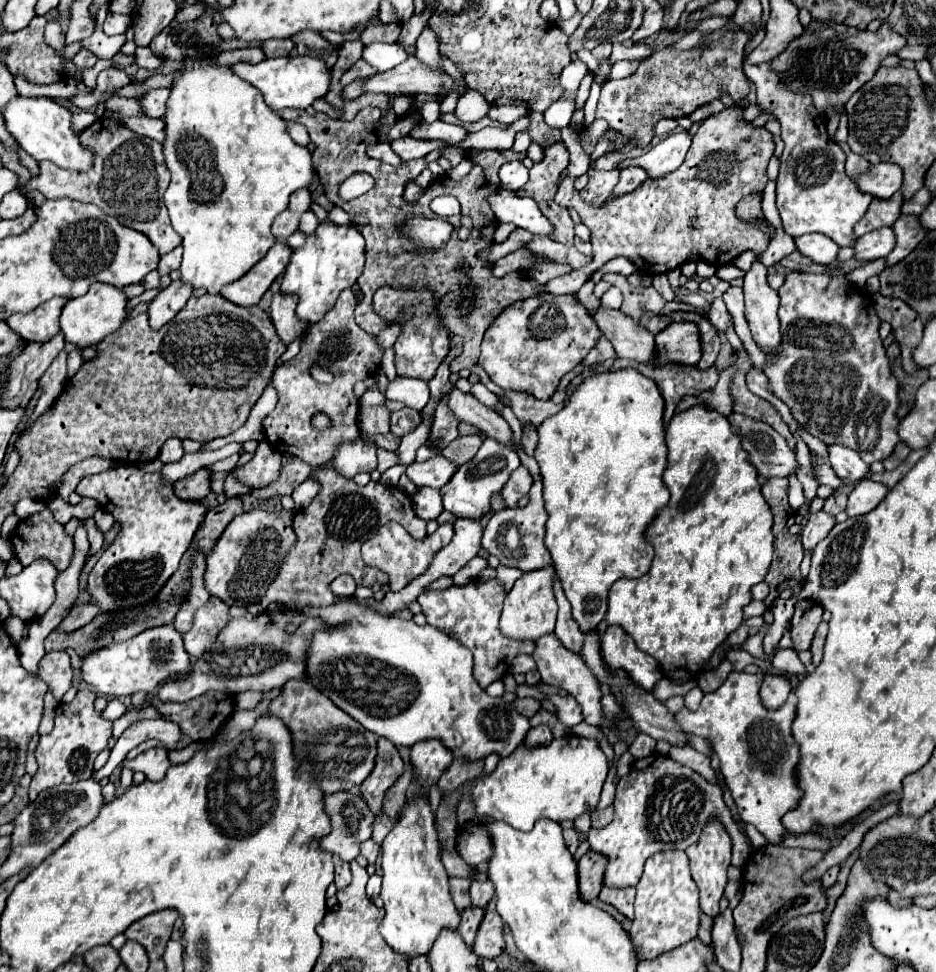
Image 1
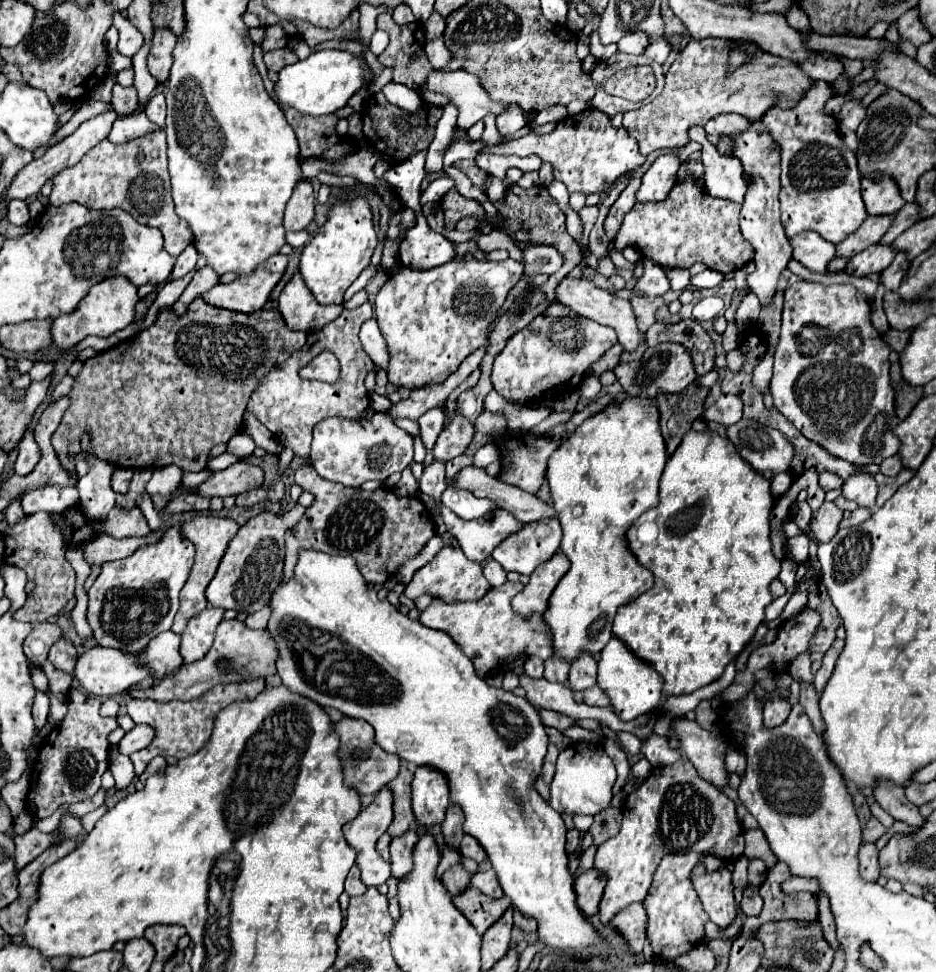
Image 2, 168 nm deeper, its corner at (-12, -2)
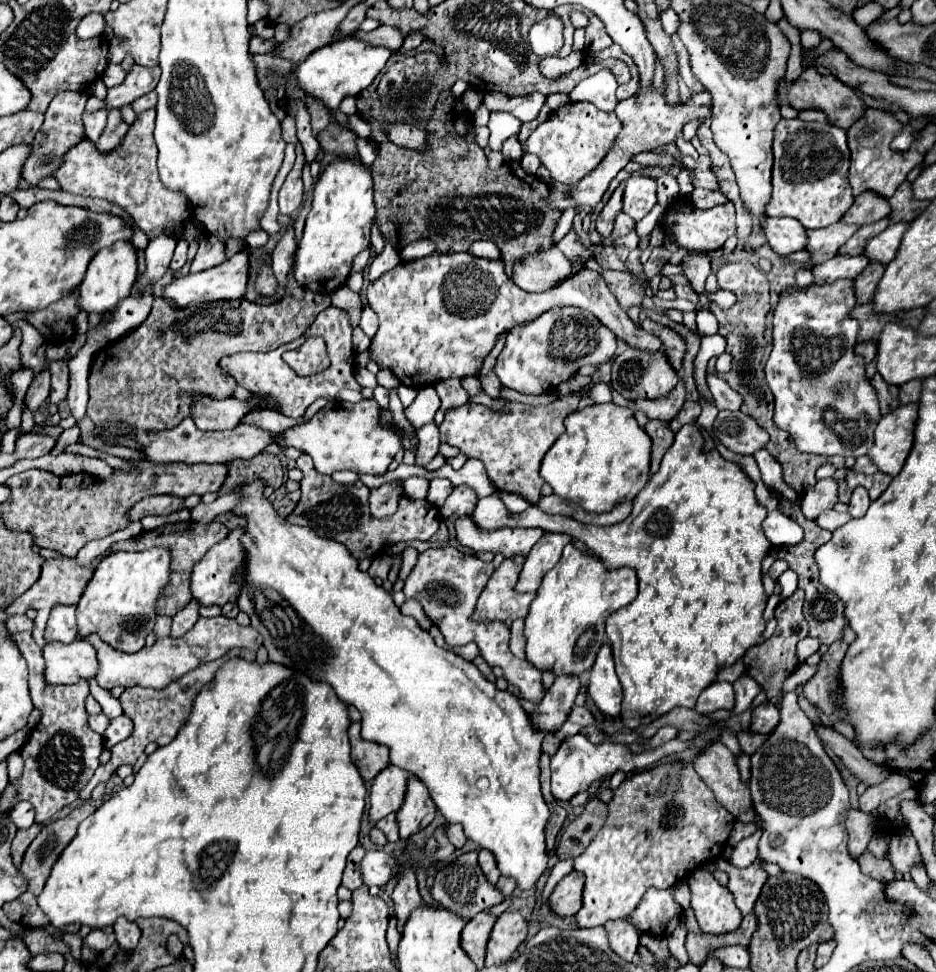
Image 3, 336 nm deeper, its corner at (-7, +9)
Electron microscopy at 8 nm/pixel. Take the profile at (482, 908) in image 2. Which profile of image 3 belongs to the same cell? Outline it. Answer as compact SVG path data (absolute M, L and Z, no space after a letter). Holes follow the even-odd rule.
M469 852L469 854L461 854L459 858L455 858L451 864L443 866L441 870L437 870L435 874L435 884L431 890L431 896L435 898L435 902L439 902L443 908L461 914L465 918L473 918L483 910L493 908L495 904L503 902L503 894L487 882L485 874L481 872L479 864L477 864L477 852Z

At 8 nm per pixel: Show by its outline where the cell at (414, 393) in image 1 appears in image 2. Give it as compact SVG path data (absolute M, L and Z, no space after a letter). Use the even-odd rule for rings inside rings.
M432 409L432 411L426 411L420 419L418 419L418 427L420 427L420 437L422 437L422 443L428 451L423 465L429 465L434 460L432 454L432 447L444 427L444 411L442 409Z

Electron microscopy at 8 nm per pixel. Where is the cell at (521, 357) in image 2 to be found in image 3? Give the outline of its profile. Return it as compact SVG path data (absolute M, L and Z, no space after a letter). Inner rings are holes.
M551 310L531 320L523 328L509 332L505 348L501 350L495 374L501 384L523 394L543 394L559 382L569 380L585 364L609 362L615 354L615 334L603 326L593 314L581 310ZM555 326L561 326L555 330Z

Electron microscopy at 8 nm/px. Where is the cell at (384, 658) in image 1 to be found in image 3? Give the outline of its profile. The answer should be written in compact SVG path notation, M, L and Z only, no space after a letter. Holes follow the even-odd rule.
M257 480L255 484L243 486L239 490L243 494L243 502L239 502L233 508L233 512L247 518L247 526L245 526L245 534L243 534L243 546L247 548L247 572L245 572L245 586L241 590L237 604L243 612L247 612L251 616L251 626L263 636L263 646L269 652L269 660L275 664L283 664L283 666L287 666L287 668L295 670L297 674L303 674L311 680L329 682L341 702L353 704L361 712L361 716L363 716L361 736L365 740L389 746L391 762L395 766L415 774L427 786L431 798L435 800L435 804L441 810L441 814L445 816L445 820L449 824L459 822L469 840L473 840L481 848L493 852L493 856L497 860L497 868L501 870L501 876L513 878L517 882L517 888L521 888L521 890L531 890L537 884L539 876L545 872L547 862L549 862L549 852L547 852L547 844L545 844L545 826L549 820L549 806L543 800L541 784L539 784L539 756L541 756L541 742L545 736L543 736L543 732L535 732L535 726L531 724L531 716L521 708L521 702L519 702L521 698L511 694L509 690L499 690L495 686L495 682L489 682L477 670L475 664L463 660L461 656L457 656L451 650L439 648L435 644L433 636L427 630L423 630L415 618L401 614L401 610L395 606L389 592L385 592L381 586L377 586L375 580L367 572L359 570L357 560L351 556L351 552L347 552L347 548L343 544L339 544L335 540L321 538L315 532L311 532L309 528L287 524L281 516L277 516L277 512L269 504L269 500L263 496L263 488L265 488L265 484L261 480Z

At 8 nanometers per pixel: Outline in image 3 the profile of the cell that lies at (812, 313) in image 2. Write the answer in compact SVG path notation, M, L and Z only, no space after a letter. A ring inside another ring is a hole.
M835 280L835 284L811 284L807 288L791 286L791 288L785 288L779 296L779 304L775 308L775 318L773 318L773 350L771 350L771 356L765 364L765 378L767 378L767 386L771 388L773 398L775 398L775 424L779 428L787 430L795 438L797 448L801 452L843 456L843 458L859 458L859 456L865 456L871 450L873 432L875 432L877 422L881 420L881 412L879 412L879 398L875 396L875 388L871 388L871 382L865 376L863 356L859 356L855 352L857 332L859 332L859 322L855 318L851 318L851 310L855 308L855 304L857 304L857 296L855 296L855 282L853 280Z

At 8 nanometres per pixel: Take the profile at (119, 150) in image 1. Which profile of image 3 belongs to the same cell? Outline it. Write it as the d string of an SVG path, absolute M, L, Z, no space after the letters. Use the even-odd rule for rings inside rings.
M145 110L131 124L127 136L111 152L99 152L91 140L83 138L75 148L71 148L59 168L55 170L55 180L61 184L61 190L79 196L105 198L121 206L135 224L149 236L173 236L175 226L185 226L189 218L189 200L181 192L167 190L157 176L157 148L153 140L155 130L155 110Z

